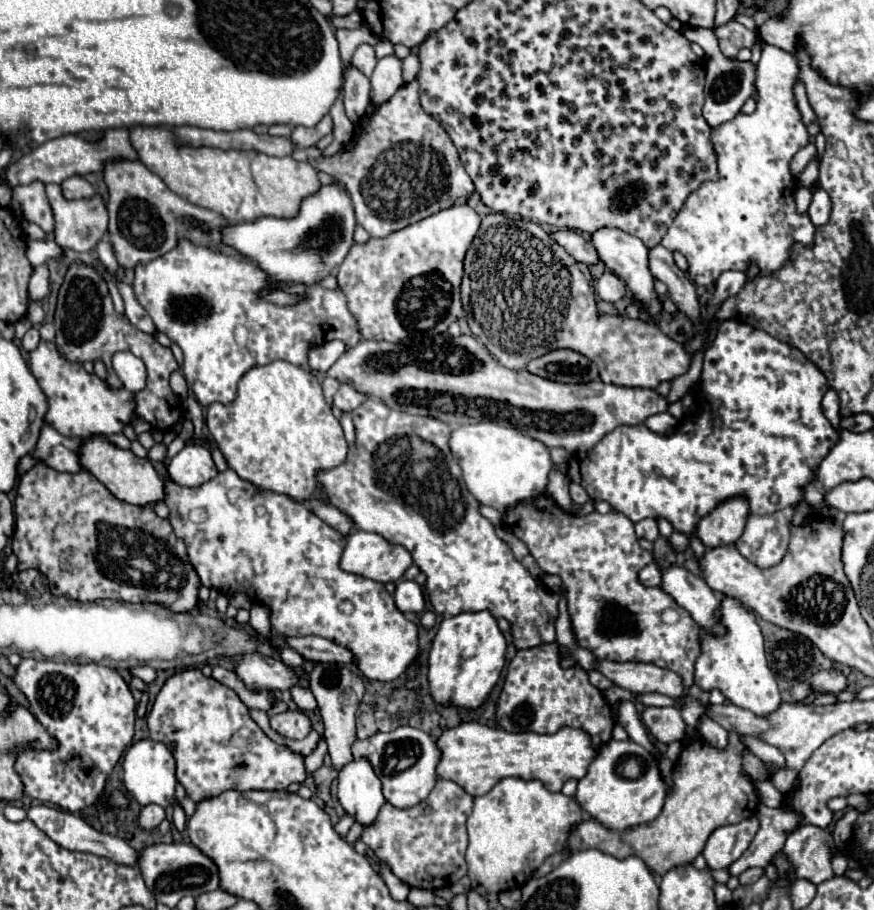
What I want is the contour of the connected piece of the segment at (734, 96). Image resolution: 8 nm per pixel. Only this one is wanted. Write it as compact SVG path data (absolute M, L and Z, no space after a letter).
M684 28L682 34L704 48L704 52L710 56L706 62L706 102L704 102L704 118L714 128L728 120L732 120L736 114L740 114L744 102L754 94L754 80L756 80L756 66L752 62L742 60L730 60L728 56L722 56L718 48L718 38L714 36L714 30L706 28Z

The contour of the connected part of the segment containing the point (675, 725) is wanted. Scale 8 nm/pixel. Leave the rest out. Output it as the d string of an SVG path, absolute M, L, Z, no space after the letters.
M646 708L642 712L642 724L650 730L650 734L664 744L670 744L674 740L682 740L686 732L686 722L682 720L682 714L678 708Z

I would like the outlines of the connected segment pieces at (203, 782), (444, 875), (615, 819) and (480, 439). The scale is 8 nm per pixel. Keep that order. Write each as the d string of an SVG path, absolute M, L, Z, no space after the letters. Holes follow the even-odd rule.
M198 668L176 672L164 682L148 714L148 732L152 740L158 740L172 750L176 758L176 778L194 802L202 802L210 796L220 796L226 790L286 790L288 784L302 784L306 778L304 756L272 742L250 718L248 706L238 698L236 692L224 684L218 684L214 678L206 678Z
M438 780L428 798L414 808L398 810L386 802L378 812L378 820L362 830L360 840L408 886L428 890L452 886L466 874L466 818L472 812L472 800L456 782Z
M610 740L608 744L604 744L600 748L600 756L590 764L588 774L578 782L578 788L576 788L576 794L574 794L578 804L594 820L598 820L602 826L606 826L614 832L622 832L626 828L654 820L662 810L664 796L666 796L666 784L662 782L662 776L660 776L660 770L658 770L658 760L648 750L644 750L640 744L636 744L634 740L624 740L624 742ZM622 750L628 750L628 754L642 760L644 774L640 778L628 780L628 778L622 778L614 770L618 760L622 758Z
M494 422L464 424L456 428L450 438L450 450L458 458L464 482L472 496L480 504L492 506L498 512L506 512L506 508L518 504L518 500L534 500L534 496L544 494L552 470L566 472L566 464L554 464L550 450L540 440Z

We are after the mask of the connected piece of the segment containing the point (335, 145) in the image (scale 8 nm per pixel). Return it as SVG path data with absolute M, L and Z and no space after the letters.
M342 98L336 100L336 104L332 106L330 110L330 116L334 120L334 140L330 146L324 148L322 156L334 156L334 152L340 152L350 140L352 140L352 134L354 134L354 124L348 120L348 116L344 114L344 104L342 104Z

